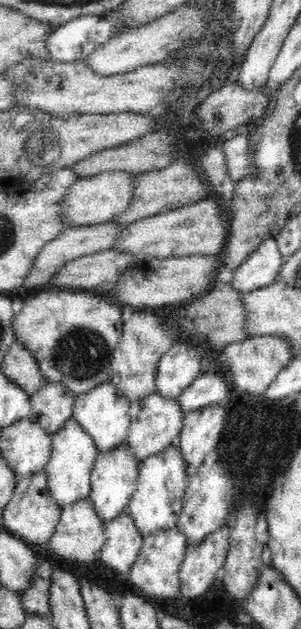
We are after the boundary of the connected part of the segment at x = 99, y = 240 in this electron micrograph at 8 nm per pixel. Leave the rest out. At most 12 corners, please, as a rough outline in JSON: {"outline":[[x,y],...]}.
{"outline":[[112,221],[65,228],[41,248],[22,285],[47,287],[63,264],[113,247]]}

